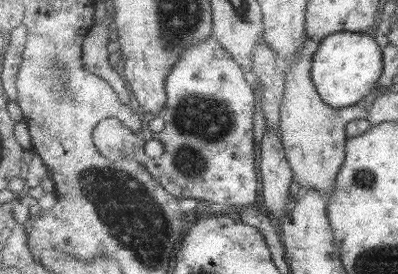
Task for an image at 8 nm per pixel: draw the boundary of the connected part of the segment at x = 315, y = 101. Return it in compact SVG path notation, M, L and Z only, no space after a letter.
M310 41L298 53L296 61L285 63L286 99L282 107L280 134L286 148L287 161L294 171L294 179L302 187L318 191L329 204L332 194L336 191L338 175L346 161L347 127L351 121L367 118L368 111L361 105L342 111L325 103L311 75L315 49L315 45Z

